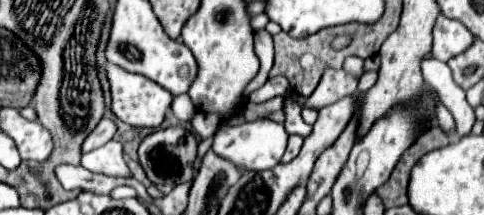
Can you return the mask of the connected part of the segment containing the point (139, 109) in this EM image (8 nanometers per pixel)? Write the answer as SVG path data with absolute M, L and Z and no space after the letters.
M107 64L107 78L111 84L111 96L113 96L111 110L119 120L123 120L135 128L157 128L157 126L161 126L161 122L165 120L165 114L173 102L173 96L165 88L147 80L145 76L131 74L131 72L115 66L115 64Z

